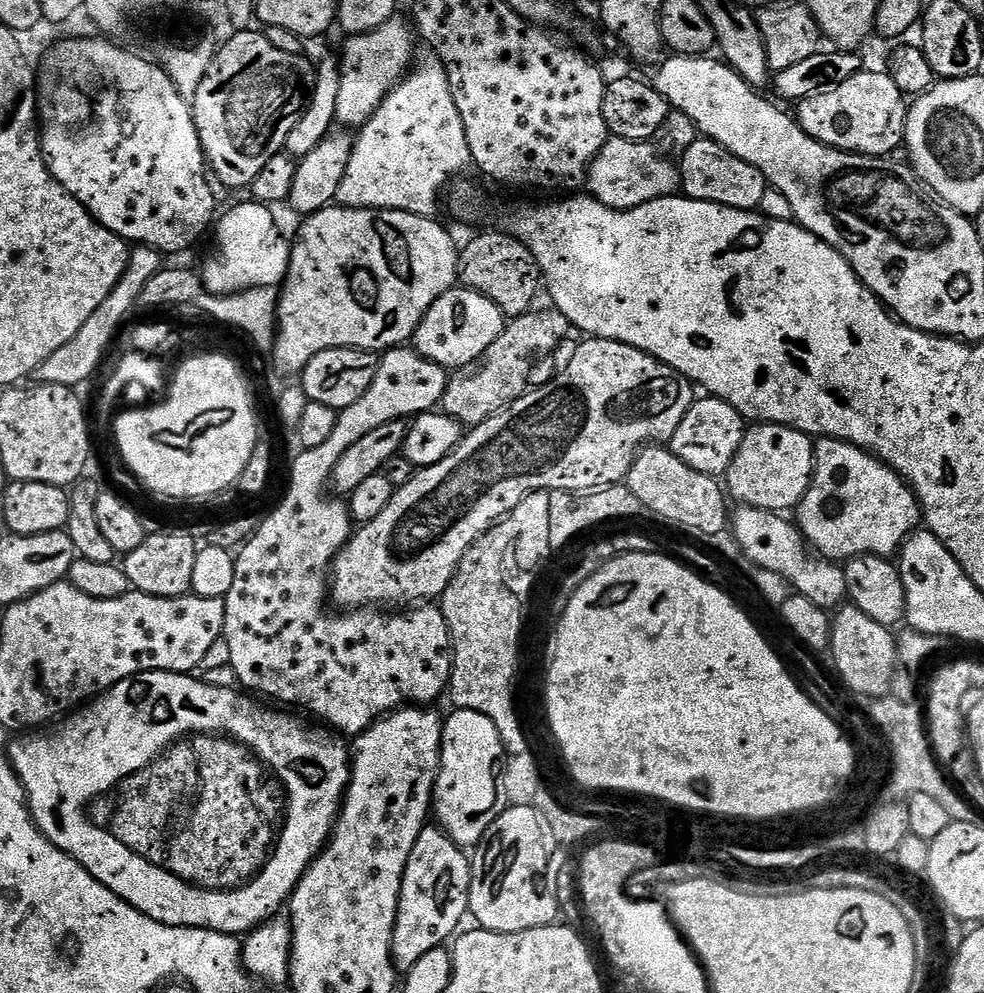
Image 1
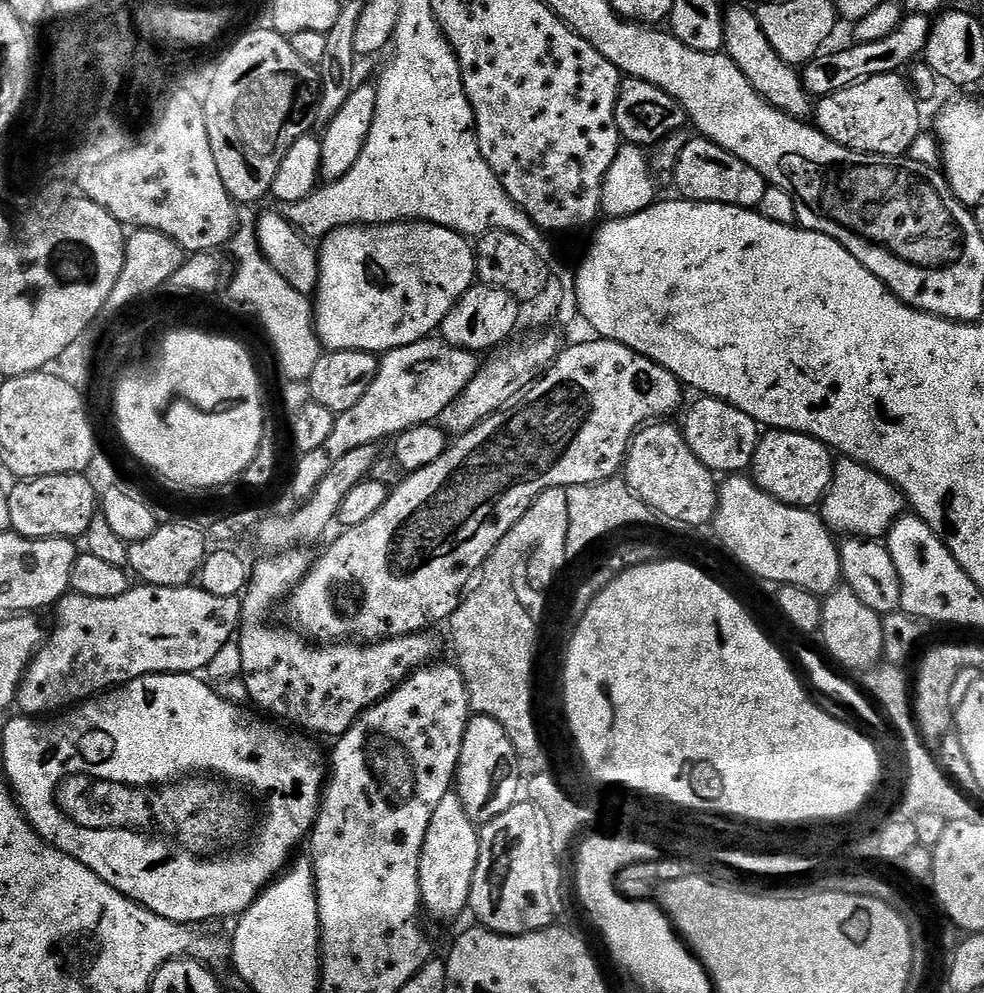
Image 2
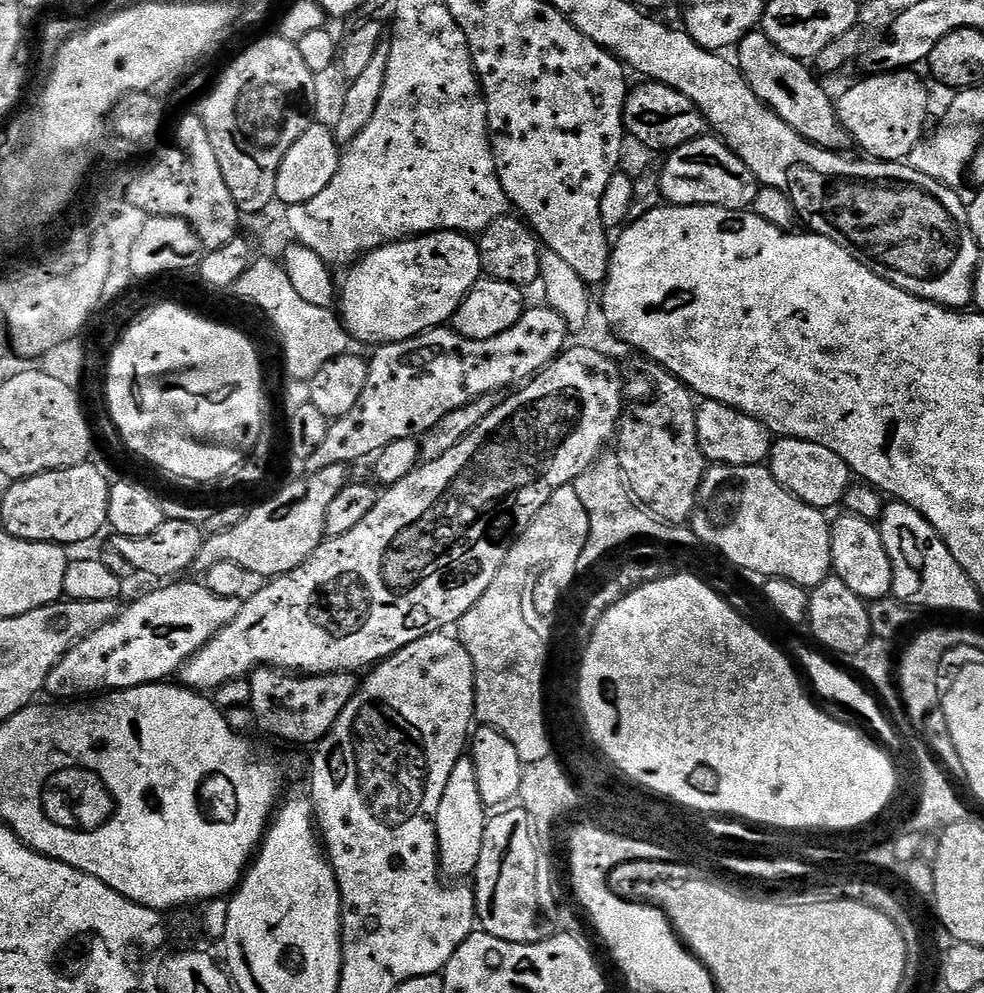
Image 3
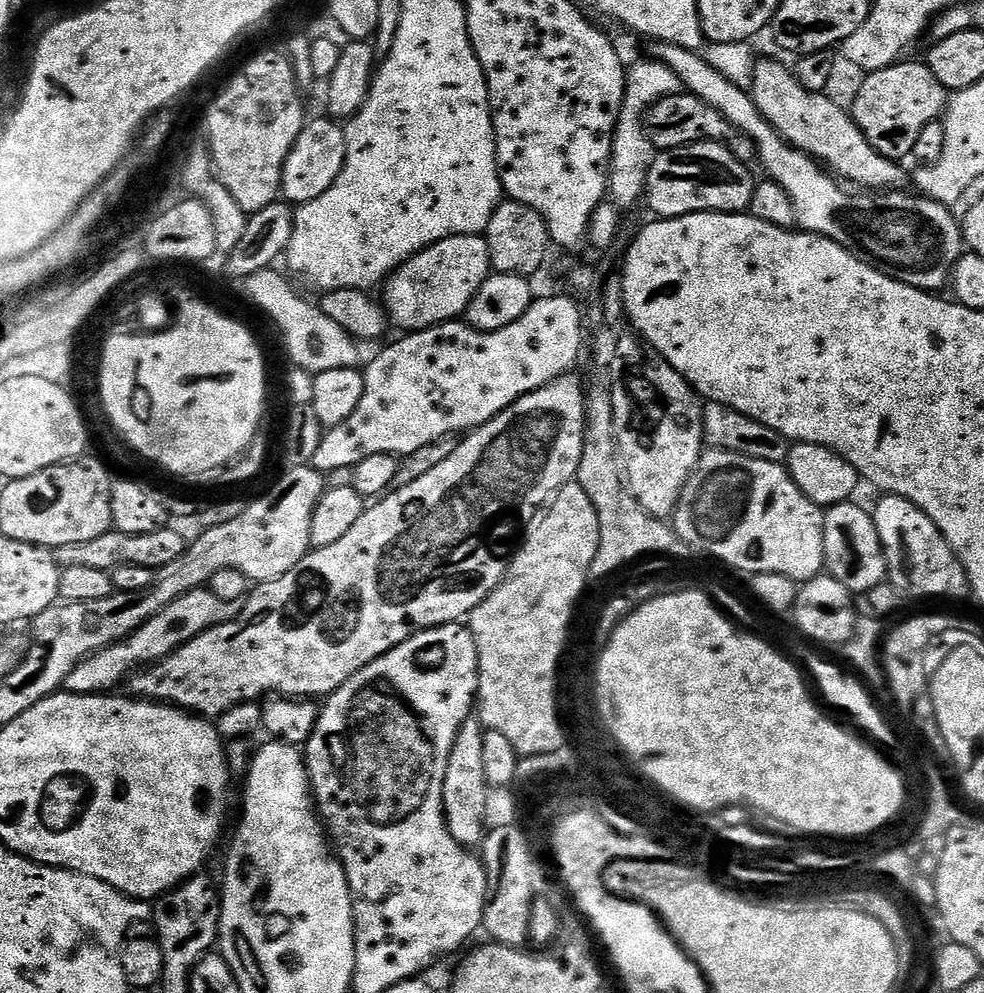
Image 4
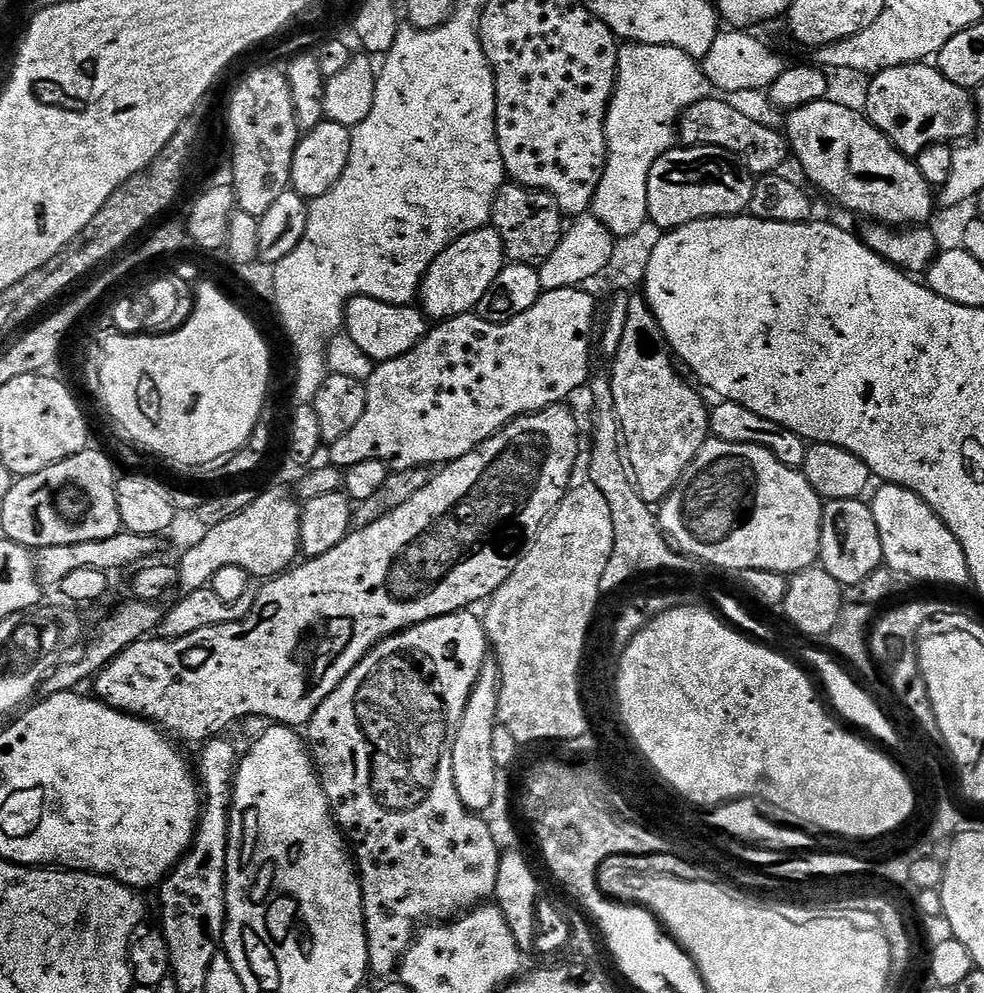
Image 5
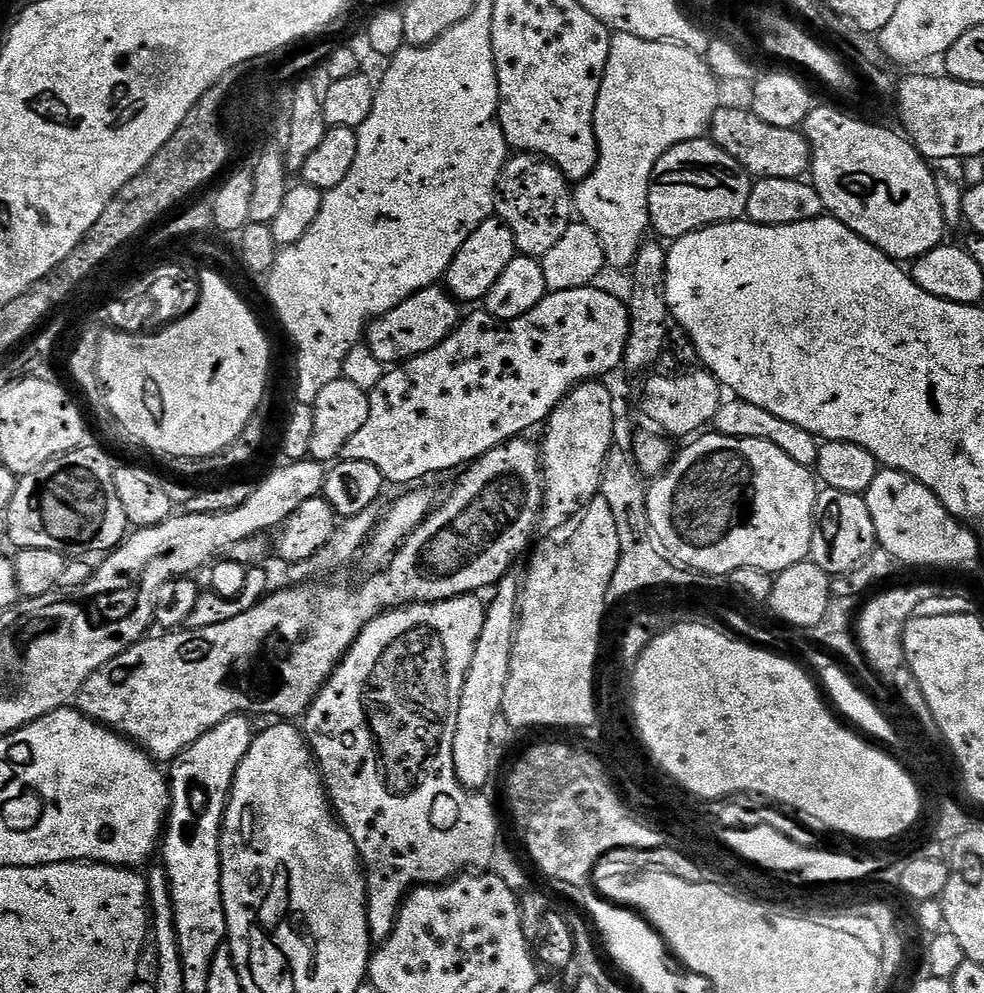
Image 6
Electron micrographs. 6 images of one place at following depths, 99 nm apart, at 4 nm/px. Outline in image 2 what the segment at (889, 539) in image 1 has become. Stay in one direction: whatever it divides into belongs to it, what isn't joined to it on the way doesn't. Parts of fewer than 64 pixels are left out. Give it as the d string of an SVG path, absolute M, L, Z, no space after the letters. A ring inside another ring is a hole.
M840 458L835 461L832 470L832 484L828 488L824 499L818 505L818 515L826 527L832 529L833 533L841 534L848 538L880 538L889 532L892 523L905 515L906 501L894 485L886 478L882 478L874 470L862 466L858 462L847 458Z

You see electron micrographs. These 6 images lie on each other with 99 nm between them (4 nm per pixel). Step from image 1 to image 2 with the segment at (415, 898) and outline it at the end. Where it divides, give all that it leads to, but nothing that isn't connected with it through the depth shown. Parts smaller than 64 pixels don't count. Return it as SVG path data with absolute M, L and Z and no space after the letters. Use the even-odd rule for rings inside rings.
M454 790L447 792L426 826L426 842L418 864L420 903L423 911L436 920L452 920L469 907L474 870L478 866L480 834L478 826L466 814L462 798Z

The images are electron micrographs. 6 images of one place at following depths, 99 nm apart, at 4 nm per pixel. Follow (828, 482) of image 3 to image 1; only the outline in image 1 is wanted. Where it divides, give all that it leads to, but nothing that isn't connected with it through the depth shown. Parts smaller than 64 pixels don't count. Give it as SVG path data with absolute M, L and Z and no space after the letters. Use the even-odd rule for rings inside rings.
M756 422L745 431L742 446L738 446L734 462L730 462L726 473L726 492L733 501L737 500L737 505L784 514L789 511L787 508L799 509L812 484L815 469L813 437L781 424Z

